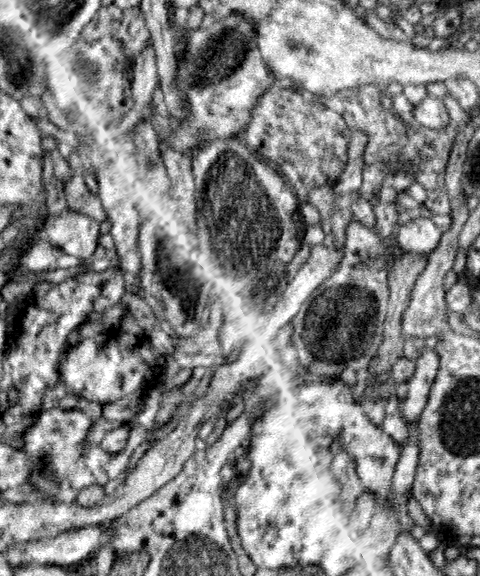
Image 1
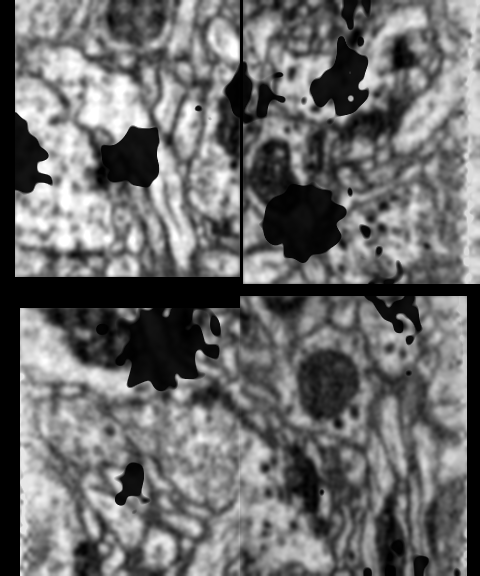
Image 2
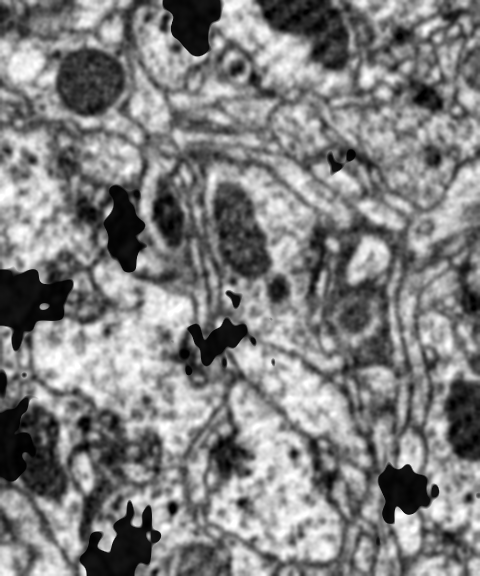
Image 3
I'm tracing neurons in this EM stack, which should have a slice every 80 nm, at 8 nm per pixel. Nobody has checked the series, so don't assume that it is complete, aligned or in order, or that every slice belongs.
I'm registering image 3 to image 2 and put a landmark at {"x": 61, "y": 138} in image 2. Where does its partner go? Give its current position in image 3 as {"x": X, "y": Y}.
{"x": 284, "y": 447}

